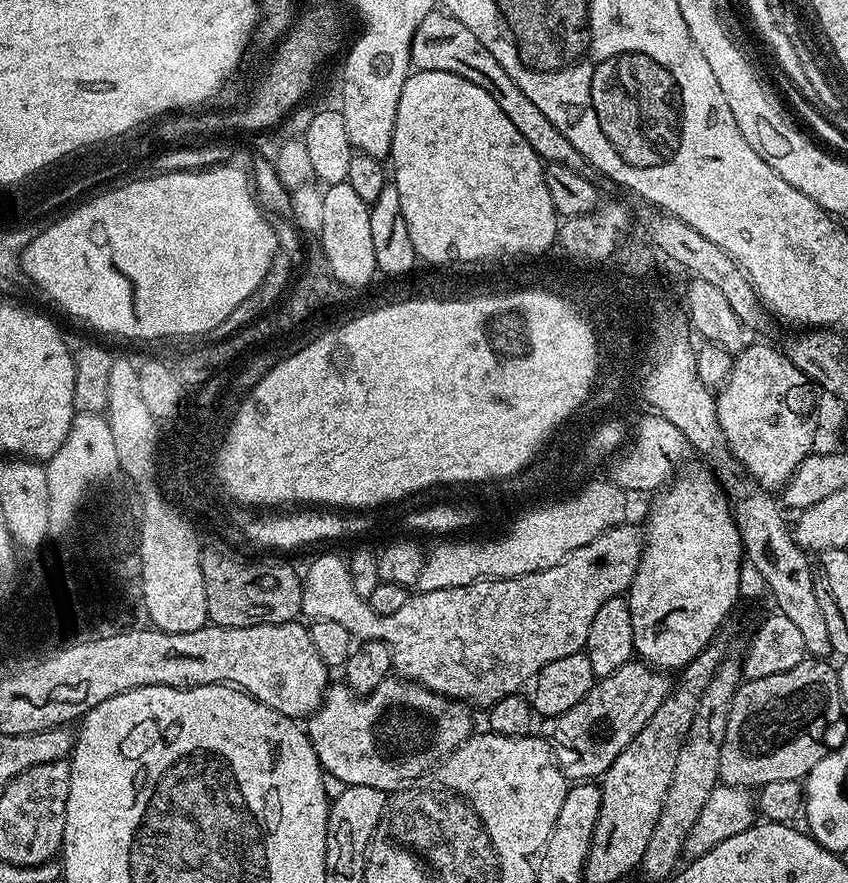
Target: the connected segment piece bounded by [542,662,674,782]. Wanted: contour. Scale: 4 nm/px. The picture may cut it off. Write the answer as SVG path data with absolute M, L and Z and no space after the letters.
M629 662L611 678L597 679L578 706L570 706L566 714L550 716L543 721L543 739L552 747L554 758L569 781L592 782L603 777L614 758L630 746L638 730L654 718L654 710L662 706L672 691L674 684L671 679L668 681L668 676L667 671L655 666Z

